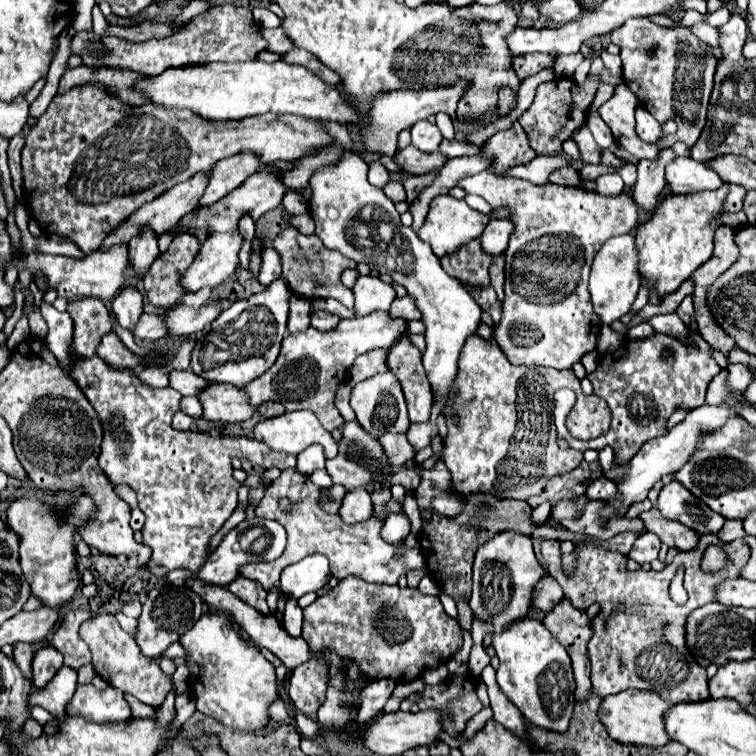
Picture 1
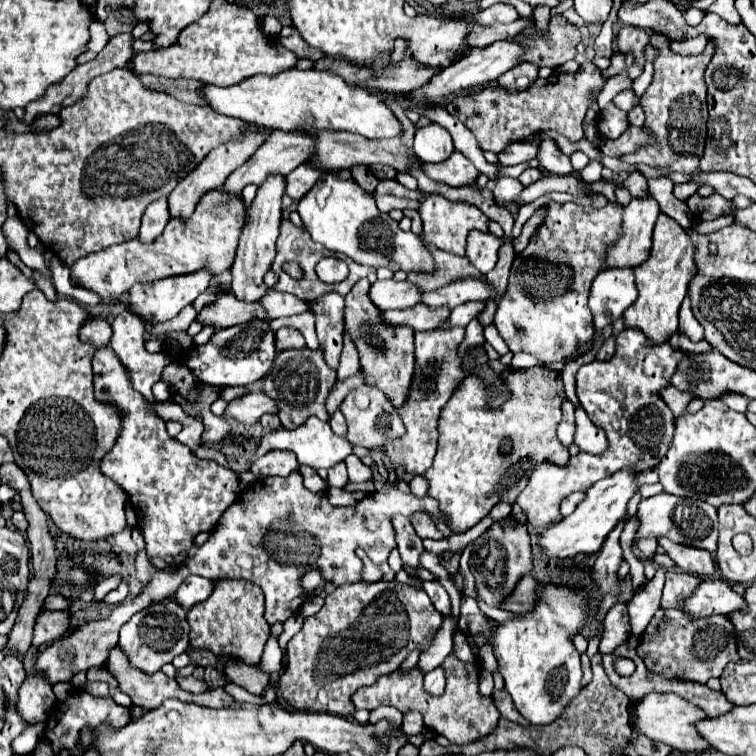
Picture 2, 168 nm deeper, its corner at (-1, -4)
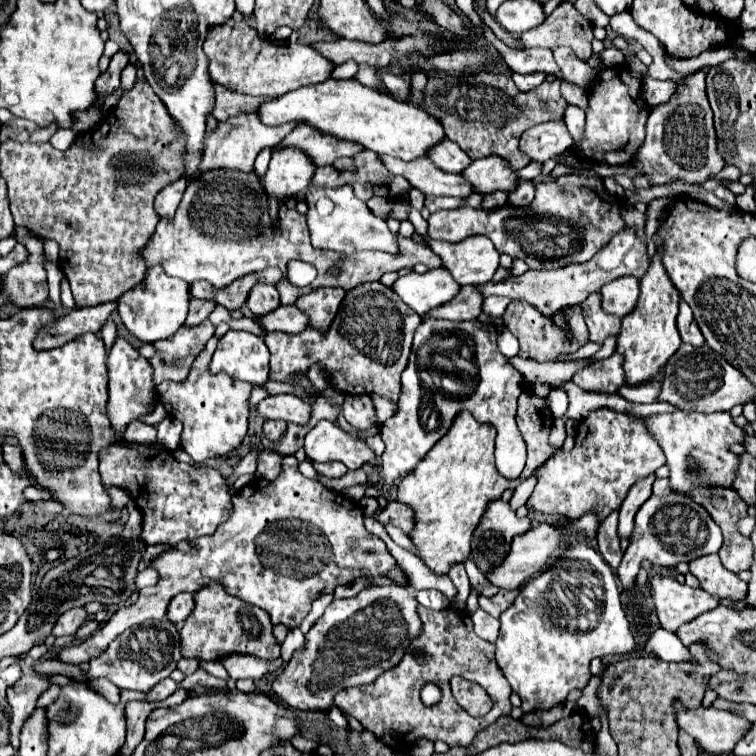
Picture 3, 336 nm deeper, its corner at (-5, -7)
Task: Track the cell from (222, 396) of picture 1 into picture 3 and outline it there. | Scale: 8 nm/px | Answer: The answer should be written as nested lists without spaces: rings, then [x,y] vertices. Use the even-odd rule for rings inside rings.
[[[294,394],[268,396],[256,406],[256,412],[262,418],[286,420],[286,422],[294,422],[294,424],[306,424],[310,418],[310,410],[312,410],[310,404]]]

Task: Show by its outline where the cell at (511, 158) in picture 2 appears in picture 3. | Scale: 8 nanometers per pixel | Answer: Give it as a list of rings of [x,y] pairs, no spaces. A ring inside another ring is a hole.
[[[546,122],[534,126],[532,130],[526,130],[524,136],[520,138],[520,150],[526,156],[530,156],[532,162],[540,162],[540,164],[572,148],[572,144],[574,142],[564,122]]]

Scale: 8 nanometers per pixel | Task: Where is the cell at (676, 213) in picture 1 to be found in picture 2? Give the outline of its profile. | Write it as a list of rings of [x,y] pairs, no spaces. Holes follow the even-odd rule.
[[[660,213],[654,225],[652,253],[646,263],[634,269],[638,299],[626,309],[626,329],[640,329],[648,337],[648,345],[666,343],[678,331],[678,309],[688,293],[688,283],[694,277],[694,245],[688,239],[688,231],[674,219]]]

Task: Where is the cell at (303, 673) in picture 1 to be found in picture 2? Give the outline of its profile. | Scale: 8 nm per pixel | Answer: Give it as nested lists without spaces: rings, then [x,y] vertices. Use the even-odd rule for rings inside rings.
[[[398,581],[342,585],[324,599],[324,605],[316,615],[304,619],[302,631],[290,639],[286,673],[278,677],[276,689],[296,711],[352,715],[352,693],[358,687],[376,683],[380,675],[396,671],[416,645],[422,643],[424,649],[430,647],[438,627],[442,625],[442,619],[442,613],[434,609],[430,597],[420,587],[412,587],[408,583]]]

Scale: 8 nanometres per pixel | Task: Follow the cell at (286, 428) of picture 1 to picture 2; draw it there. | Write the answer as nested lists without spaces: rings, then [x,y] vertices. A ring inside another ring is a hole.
[[[310,417],[304,425],[300,425],[296,429],[280,427],[276,431],[264,435],[262,445],[260,445],[260,455],[264,455],[270,449],[288,449],[288,451],[294,451],[296,457],[298,457],[298,463],[310,465],[314,469],[330,469],[332,465],[336,465],[338,461],[344,461],[352,453],[352,445],[344,437],[338,437],[330,429],[328,421],[318,421],[318,417]]]

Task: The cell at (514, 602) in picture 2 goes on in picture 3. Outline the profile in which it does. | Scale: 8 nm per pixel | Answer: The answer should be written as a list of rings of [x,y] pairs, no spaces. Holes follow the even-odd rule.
[[[500,590],[498,594],[486,598],[480,596],[480,608],[486,610],[490,616],[500,618],[500,614],[514,602],[514,598],[518,596],[518,590]]]

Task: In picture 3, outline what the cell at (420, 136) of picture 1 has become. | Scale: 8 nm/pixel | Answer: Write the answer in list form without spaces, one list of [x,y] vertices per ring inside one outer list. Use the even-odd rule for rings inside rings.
[[[448,138],[434,144],[426,156],[434,164],[438,164],[438,168],[452,174],[460,174],[470,164],[470,158],[466,156],[466,152],[462,152],[462,148],[458,144],[452,144]]]

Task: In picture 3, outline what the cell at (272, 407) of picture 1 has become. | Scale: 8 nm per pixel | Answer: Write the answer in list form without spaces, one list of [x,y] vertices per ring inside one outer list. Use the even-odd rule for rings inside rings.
[[[266,420],[264,422],[264,436],[270,442],[278,442],[284,432],[286,432],[286,422],[284,420]]]

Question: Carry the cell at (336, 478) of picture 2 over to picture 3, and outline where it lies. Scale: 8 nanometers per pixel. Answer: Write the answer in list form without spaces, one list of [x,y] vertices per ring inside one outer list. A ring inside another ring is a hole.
[[[312,462],[312,466],[326,478],[342,478],[348,472],[348,468],[342,462],[328,462],[328,464]]]

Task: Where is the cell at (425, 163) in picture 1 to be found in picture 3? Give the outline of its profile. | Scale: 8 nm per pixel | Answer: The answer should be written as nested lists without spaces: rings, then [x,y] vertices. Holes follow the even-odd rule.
[[[498,156],[474,160],[462,172],[462,176],[466,182],[470,182],[474,192],[496,192],[496,190],[512,192],[516,190],[516,182],[518,182],[516,174]]]

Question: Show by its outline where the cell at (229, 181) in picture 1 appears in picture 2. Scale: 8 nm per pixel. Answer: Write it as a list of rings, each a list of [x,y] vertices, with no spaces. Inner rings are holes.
[[[274,131],[270,133],[268,141],[264,145],[258,147],[258,151],[254,153],[254,157],[250,157],[242,167],[238,167],[224,183],[224,189],[230,193],[240,195],[242,189],[248,183],[256,183],[260,185],[268,173],[290,173],[292,169],[296,169],[300,163],[306,163],[306,157],[310,157],[310,149],[314,149],[314,141],[310,141],[310,137],[306,137],[306,133],[282,133],[282,131]]]

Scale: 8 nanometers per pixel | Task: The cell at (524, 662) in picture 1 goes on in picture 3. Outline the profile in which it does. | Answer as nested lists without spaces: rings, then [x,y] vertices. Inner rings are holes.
[[[572,542],[562,558],[550,566],[544,574],[536,576],[522,586],[514,604],[500,616],[500,636],[496,640],[496,662],[510,682],[512,690],[516,688],[522,704],[522,712],[550,710],[562,702],[570,690],[586,686],[590,680],[590,660],[594,654],[624,654],[636,650],[636,642],[626,620],[626,612],[620,602],[620,590],[612,568],[602,560],[602,556],[588,546],[586,542]]]

